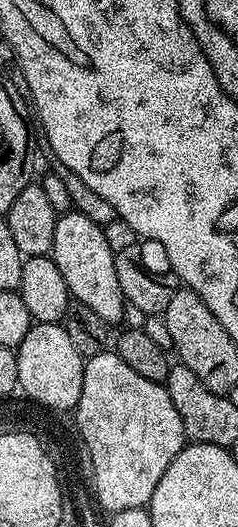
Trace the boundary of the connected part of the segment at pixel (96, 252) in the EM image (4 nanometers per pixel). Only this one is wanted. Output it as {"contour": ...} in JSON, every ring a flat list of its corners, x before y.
{"contour":[[76,210,60,213,51,255,55,266,59,266,59,274,63,274,63,282,67,282,72,299,83,302,83,306,99,314,99,318,107,325,122,323,126,299,119,286,119,274,115,274,115,253,111,246,107,246,102,225,91,222,87,214]]}

